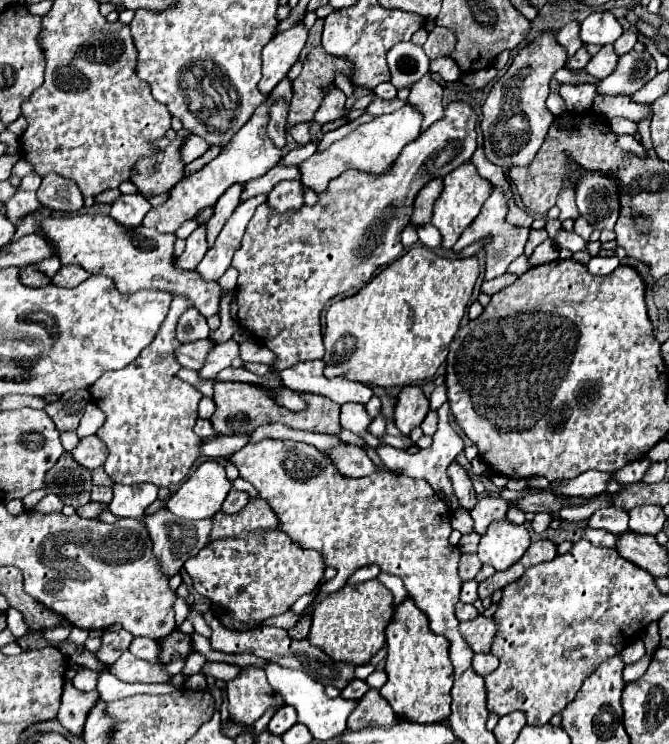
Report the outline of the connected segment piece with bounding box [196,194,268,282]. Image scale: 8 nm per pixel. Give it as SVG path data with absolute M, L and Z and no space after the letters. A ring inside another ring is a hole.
M260 194L260 196L254 196L254 198L246 200L246 202L242 202L234 210L234 214L230 216L230 220L222 228L216 244L206 252L206 256L202 258L202 262L196 268L196 272L202 276L202 280L214 282L214 280L218 280L230 268L232 256L240 248L244 230L246 230L246 226L250 222L254 210L260 204L264 204L266 200L268 200L268 196L266 194Z

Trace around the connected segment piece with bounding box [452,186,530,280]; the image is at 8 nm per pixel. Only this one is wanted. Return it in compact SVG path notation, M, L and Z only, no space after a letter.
M492 186L492 194L484 202L482 212L478 214L478 218L474 220L474 224L460 236L456 242L456 247L452 248L453 252L458 254L466 246L470 246L474 242L482 242L486 254L484 280L492 280L492 278L502 276L506 272L506 268L510 266L510 262L516 260L524 252L524 244L528 240L530 228L518 228L518 226L508 224L506 222L506 214L508 214L508 198L504 196L504 192L498 186Z

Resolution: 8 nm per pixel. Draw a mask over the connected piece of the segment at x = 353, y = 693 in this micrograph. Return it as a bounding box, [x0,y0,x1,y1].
[342,680,370,700]

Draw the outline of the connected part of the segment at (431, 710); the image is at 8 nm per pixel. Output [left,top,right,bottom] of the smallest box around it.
[380,600,454,722]

